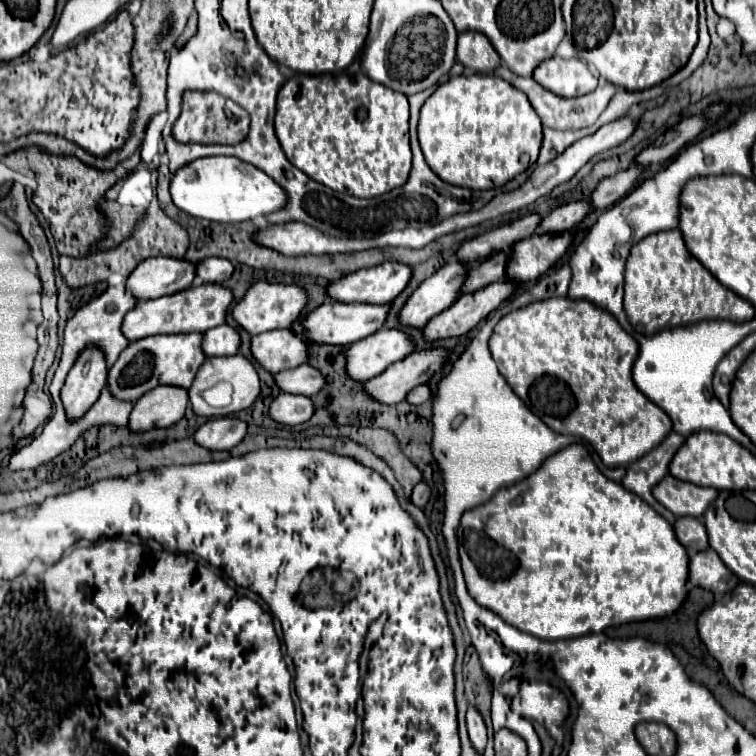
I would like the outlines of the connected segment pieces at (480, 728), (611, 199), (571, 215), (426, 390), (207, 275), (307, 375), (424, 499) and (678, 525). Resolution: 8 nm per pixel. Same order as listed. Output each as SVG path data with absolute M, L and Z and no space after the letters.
M468 707L466 725L468 725L468 737L472 741L472 747L482 755L486 747L486 725L474 707Z
M632 165L628 171L622 171L614 177L602 179L600 185L588 197L588 203L592 205L592 209L608 209L616 201L620 201L632 189L632 185L634 185L640 171L642 171L642 167Z
M576 201L576 203L566 203L554 211L550 211L538 225L538 233L562 233L562 231L570 231L576 229L578 223L590 213L592 209L588 209L588 205L584 205L584 201Z
M418 385L416 389L412 389L412 391L406 395L406 401L408 401L410 405L420 405L420 403L428 401L428 397L430 397L430 387L428 387L428 385Z
M206 257L196 263L196 283L222 283L230 279L234 273L234 265L224 261L222 257Z
M308 363L296 369L276 373L274 381L280 387L280 391L306 397L316 395L320 391L320 385L324 385L324 377L320 377L320 373L316 373L316 369L312 369Z
M420 481L420 483L414 487L414 491L412 491L412 503L422 509L422 507L428 503L428 499L430 499L430 489L428 489L426 483Z
M678 517L674 523L674 533L676 539L680 541L680 545L686 551L704 551L708 549L708 535L704 529L704 523L700 523L700 519L696 517Z

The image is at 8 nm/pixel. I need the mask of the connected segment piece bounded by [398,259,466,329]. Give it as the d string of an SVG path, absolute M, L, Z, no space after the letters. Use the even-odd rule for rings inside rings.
M456 259L440 267L408 297L398 317L400 325L422 329L432 317L448 309L458 299L458 291L460 285L464 283L464 277L466 277L466 267L460 265L460 261Z

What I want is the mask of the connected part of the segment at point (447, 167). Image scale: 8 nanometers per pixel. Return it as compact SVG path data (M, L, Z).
M468 73L440 85L420 109L418 139L438 177L468 189L496 189L538 159L542 123L528 97L498 75Z

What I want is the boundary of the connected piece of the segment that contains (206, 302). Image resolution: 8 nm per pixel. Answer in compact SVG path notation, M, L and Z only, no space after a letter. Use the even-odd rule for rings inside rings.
M198 285L178 291L174 295L164 295L152 301L142 301L130 309L122 321L122 333L132 343L150 335L174 335L174 333L206 333L212 327L224 323L228 305L232 303L232 291L220 285Z

